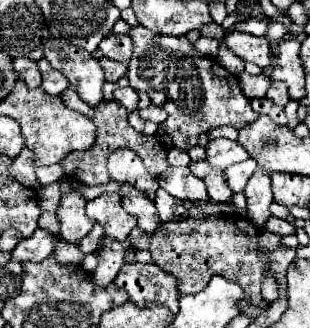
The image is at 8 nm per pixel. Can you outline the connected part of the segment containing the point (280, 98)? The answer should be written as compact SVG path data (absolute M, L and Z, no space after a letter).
M273 81L271 87L269 87L269 91L267 91L267 97L269 97L275 105L285 107L285 103L289 101L289 95L287 95L287 87L285 87L285 83L281 83L281 81Z

